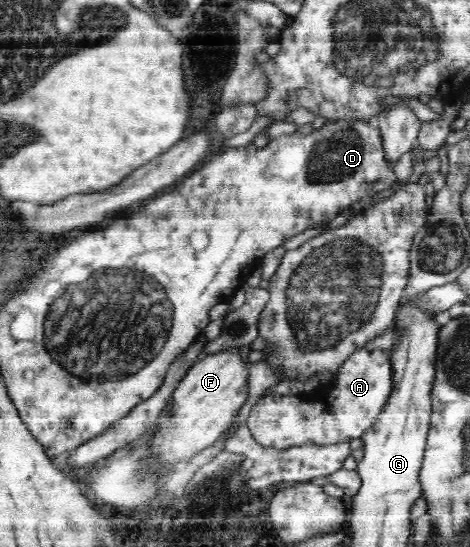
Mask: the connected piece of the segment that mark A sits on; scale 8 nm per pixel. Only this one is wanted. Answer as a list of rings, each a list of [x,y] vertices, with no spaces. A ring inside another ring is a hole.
[[[398,318],[392,326],[389,326],[383,334],[377,335],[368,341],[366,345],[358,348],[340,366],[335,375],[336,385],[328,393],[326,400],[315,401],[304,395],[280,395],[268,394],[262,396],[251,407],[247,418],[247,426],[254,436],[254,440],[264,447],[275,447],[276,449],[290,449],[298,445],[336,445],[342,441],[350,442],[352,439],[360,438],[375,424],[376,417],[383,412],[387,401],[394,391],[394,351],[402,343],[402,328],[398,325]]]

